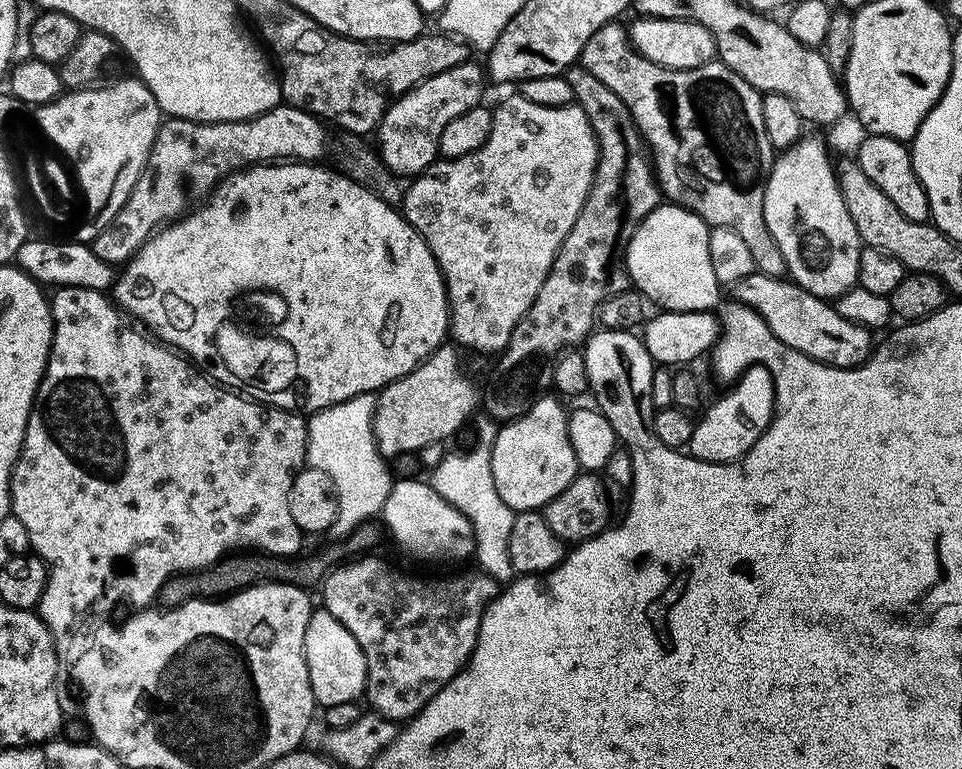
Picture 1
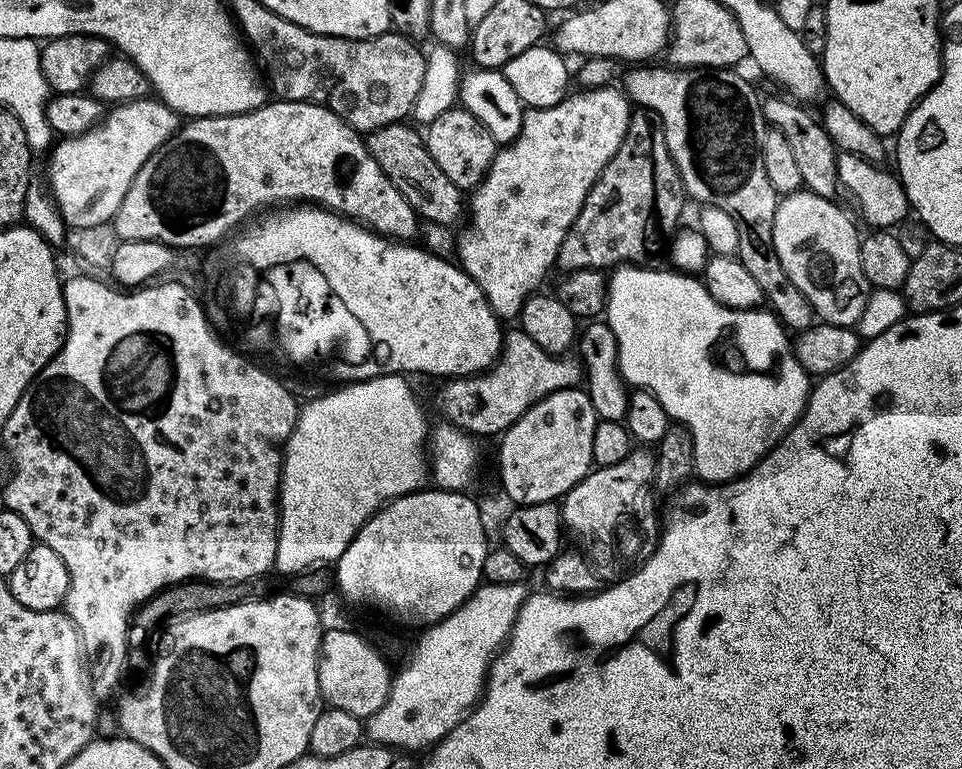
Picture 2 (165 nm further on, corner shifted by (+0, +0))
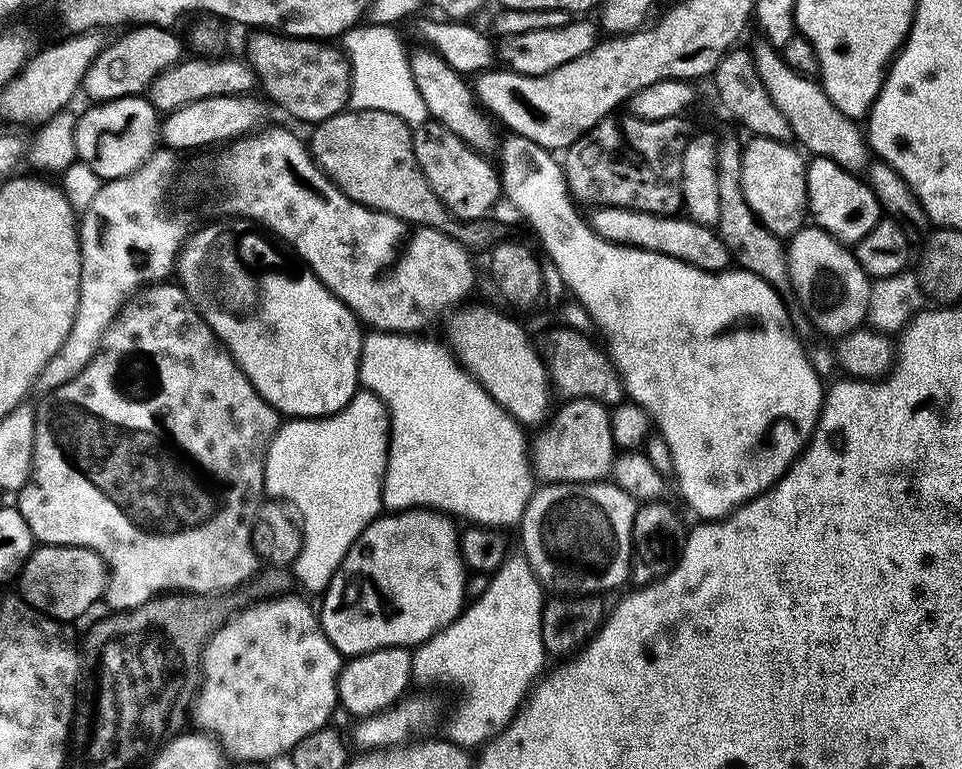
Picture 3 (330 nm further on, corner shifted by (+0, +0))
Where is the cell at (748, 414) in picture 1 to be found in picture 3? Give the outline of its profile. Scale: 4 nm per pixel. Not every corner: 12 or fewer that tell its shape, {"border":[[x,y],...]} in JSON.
{"border":[[563,163],[503,195],[608,339],[705,521],[773,488],[825,389],[773,288],[602,238]]}

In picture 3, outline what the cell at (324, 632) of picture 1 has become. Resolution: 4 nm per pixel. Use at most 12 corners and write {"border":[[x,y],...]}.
{"border":[[379,648],[341,667],[336,698],[355,718],[391,708],[412,652]]}

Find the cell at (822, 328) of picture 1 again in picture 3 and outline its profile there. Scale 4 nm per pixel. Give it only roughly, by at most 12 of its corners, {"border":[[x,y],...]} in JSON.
{"border":[[593,207],[602,238],[729,271],[715,227],[679,215]]}

